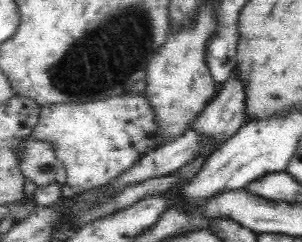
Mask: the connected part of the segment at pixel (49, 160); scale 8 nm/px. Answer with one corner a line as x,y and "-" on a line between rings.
32,135
19,149
22,155
22,169
25,179
30,179
36,187
55,183
63,187
66,181
66,168
56,159
56,150
48,141
39,141

